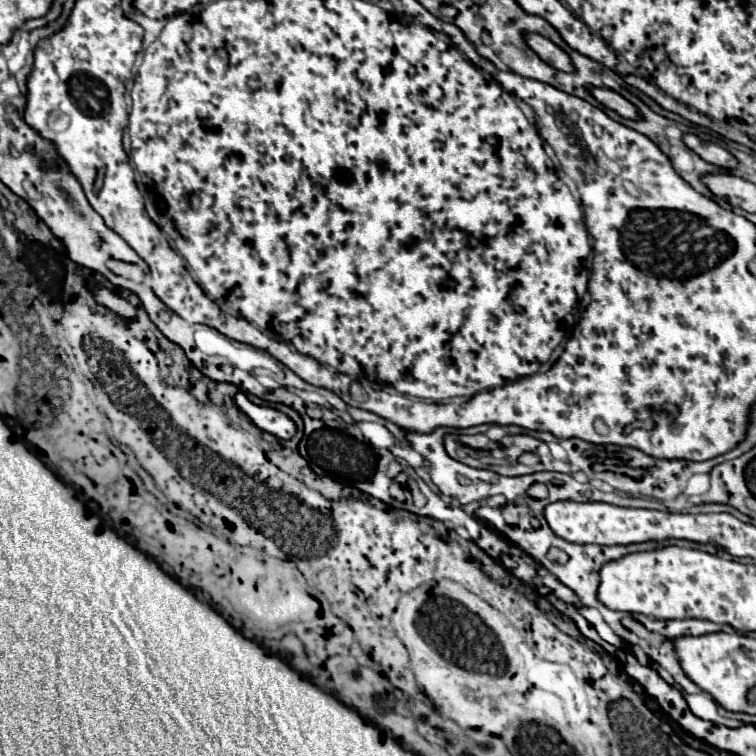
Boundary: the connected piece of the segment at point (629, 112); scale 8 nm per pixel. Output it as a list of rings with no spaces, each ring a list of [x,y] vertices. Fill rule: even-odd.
[[[603,87],[603,89],[591,89],[591,95],[593,95],[599,103],[603,103],[607,109],[619,113],[619,115],[625,117],[625,119],[641,119],[639,109],[637,109],[633,103],[629,103],[625,97],[621,97],[619,93],[615,93],[615,91],[611,91],[611,89],[605,89],[605,87]]]

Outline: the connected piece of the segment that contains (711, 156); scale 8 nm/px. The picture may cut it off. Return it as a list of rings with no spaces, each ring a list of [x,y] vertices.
[[[691,133],[685,135],[683,141],[685,141],[685,145],[687,145],[691,151],[695,151],[701,159],[709,161],[711,165],[717,165],[717,167],[727,169],[727,171],[731,171],[731,169],[735,169],[735,167],[739,165],[739,161],[737,161],[729,151],[725,151],[725,149],[719,147],[719,145],[701,141],[699,137],[695,137],[695,135],[691,135]]]

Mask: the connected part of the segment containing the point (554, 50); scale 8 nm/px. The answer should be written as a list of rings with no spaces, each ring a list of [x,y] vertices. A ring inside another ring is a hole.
[[[527,35],[527,45],[549,65],[553,65],[555,69],[559,71],[575,71],[573,63],[571,63],[571,57],[561,49],[557,47],[555,43],[551,43],[547,37],[541,37],[541,35]]]

